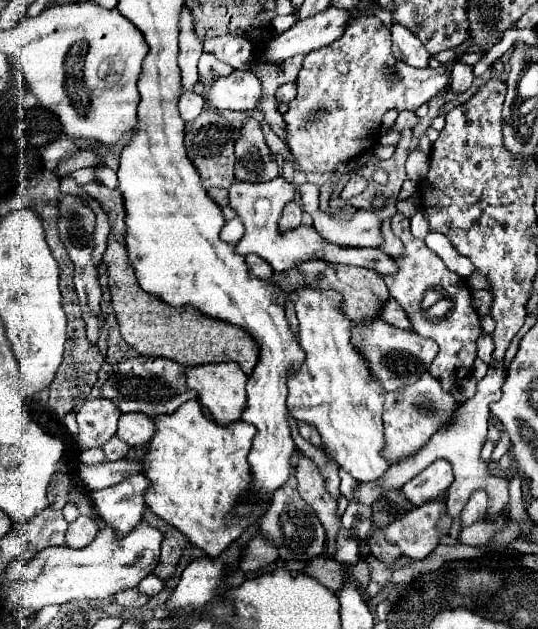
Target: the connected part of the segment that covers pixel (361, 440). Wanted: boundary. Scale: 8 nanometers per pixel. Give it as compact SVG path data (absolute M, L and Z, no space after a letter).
M311 287L297 289L297 339L305 351L305 361L299 371L289 377L287 407L293 419L317 427L323 447L335 457L339 467L351 473L359 483L367 483L377 481L389 467L381 457L381 449L385 447L381 423L385 391L377 381L371 381L363 355L353 347L353 321L339 311L339 303L341 297L337 293L315 291Z

